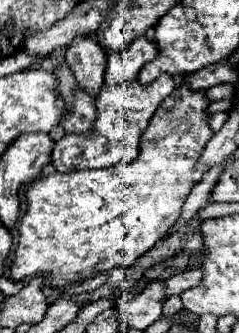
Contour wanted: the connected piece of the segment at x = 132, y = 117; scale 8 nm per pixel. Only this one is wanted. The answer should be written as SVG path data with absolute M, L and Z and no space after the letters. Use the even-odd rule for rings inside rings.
M147 37L135 39L127 51L115 53L101 47L107 55L107 64L104 71L104 84L101 93L95 97L97 103L97 119L93 121L93 127L85 133L67 133L61 141L57 141L53 153L51 153L51 163L57 171L77 171L77 169L105 169L117 163L133 161L139 153L139 141L143 131L147 129L149 119L153 117L155 109L161 105L161 101L171 95L175 89L175 81L169 75L161 75L155 79L151 85L141 85L137 81L137 75L141 67L153 57L157 57L157 45L149 41ZM65 149L79 149L77 161L73 165L65 165L63 161L63 151Z

